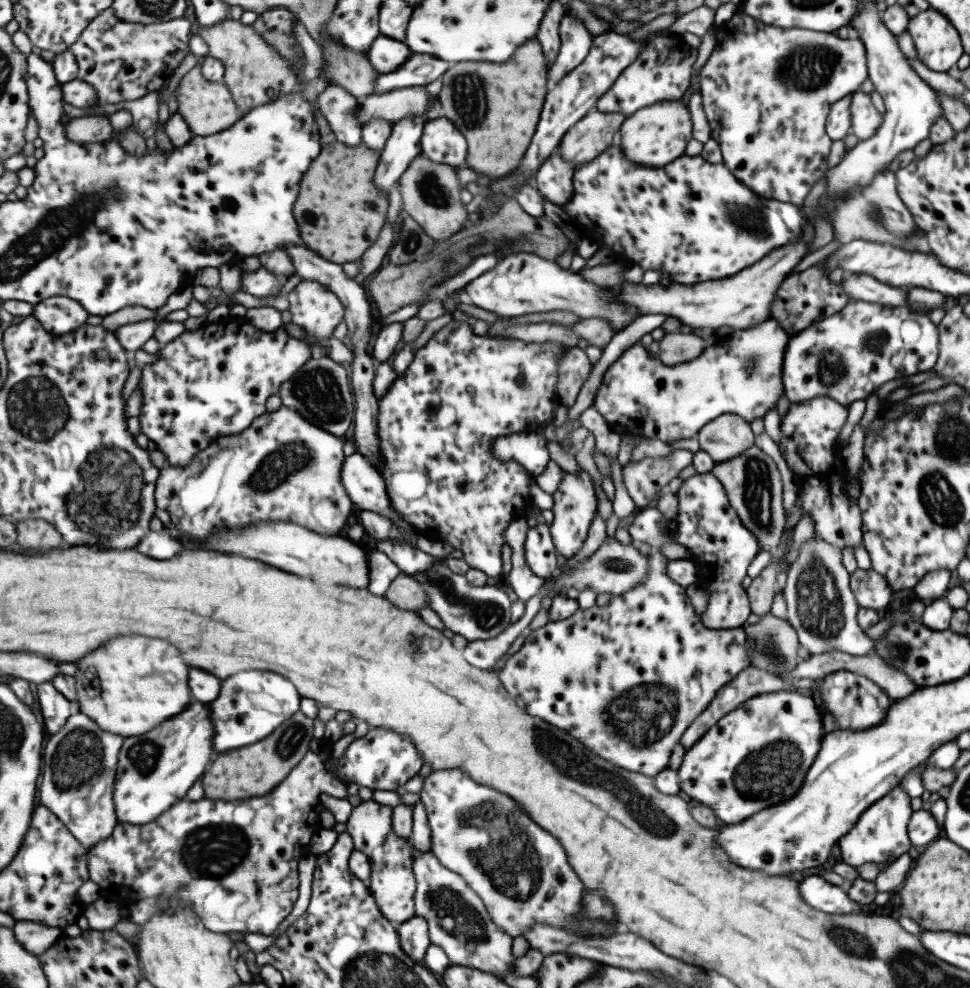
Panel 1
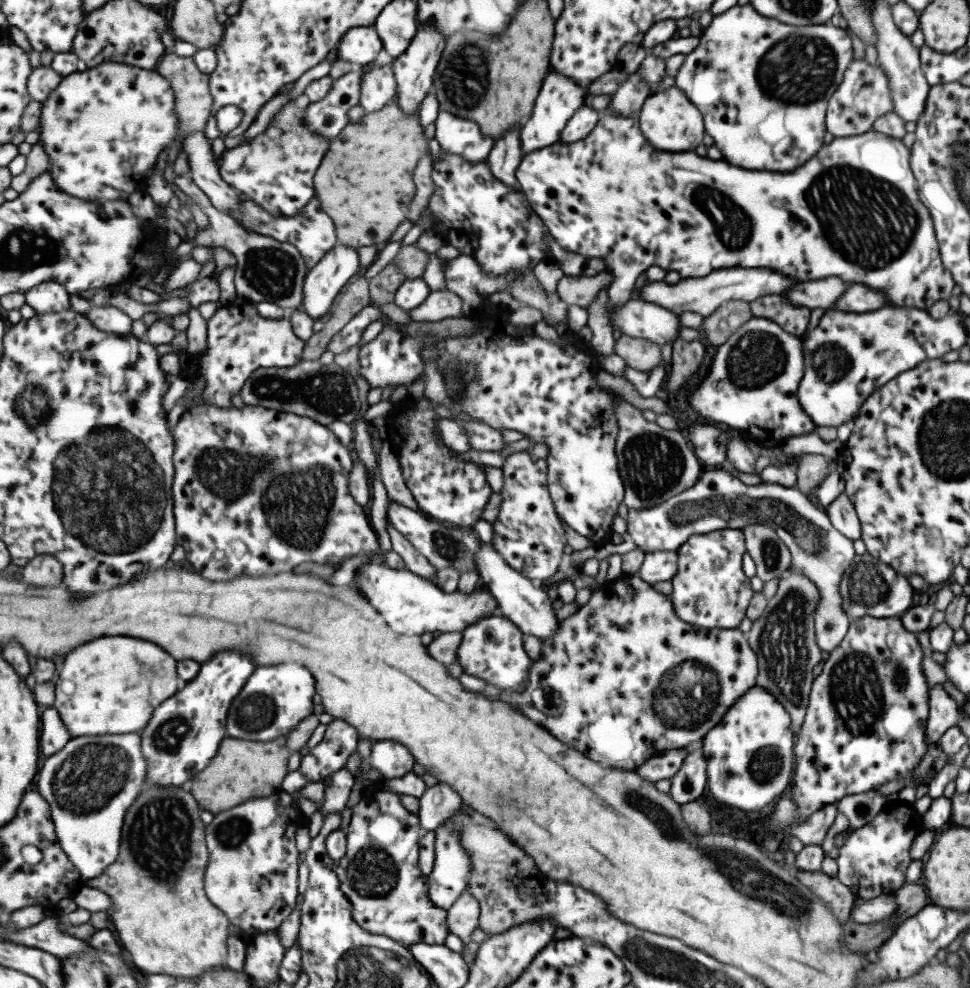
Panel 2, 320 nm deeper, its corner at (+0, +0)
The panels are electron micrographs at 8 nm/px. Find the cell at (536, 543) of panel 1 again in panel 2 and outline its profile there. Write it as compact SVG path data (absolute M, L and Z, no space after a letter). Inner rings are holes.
M526 450L506 457L501 467L504 485L500 490L502 501L496 520L492 523L494 537L490 544L505 558L511 568L517 569L537 583L557 572L563 556L565 532L553 510L547 485L547 463L533 458Z

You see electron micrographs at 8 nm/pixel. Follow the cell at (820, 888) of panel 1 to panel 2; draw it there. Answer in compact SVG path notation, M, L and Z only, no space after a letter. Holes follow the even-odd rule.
M880 895L871 900L853 900L850 910L850 920L864 927L869 923L889 920L896 911L897 903L893 900L893 895Z

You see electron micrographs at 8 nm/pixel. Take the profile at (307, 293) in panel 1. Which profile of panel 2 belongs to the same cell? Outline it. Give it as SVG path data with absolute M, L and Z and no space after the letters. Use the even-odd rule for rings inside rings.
M343 243L335 245L325 255L315 268L310 269L309 275L305 278L303 298L303 310L313 320L319 320L325 314L329 314L329 310L333 308L337 301L337 297L344 292L347 282L351 282L351 278L361 270L360 252L355 247L344 245Z

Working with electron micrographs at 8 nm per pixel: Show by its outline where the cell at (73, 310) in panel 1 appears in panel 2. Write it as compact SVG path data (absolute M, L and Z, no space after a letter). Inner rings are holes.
M45 282L26 294L27 304L39 314L73 310L71 295L59 282Z

